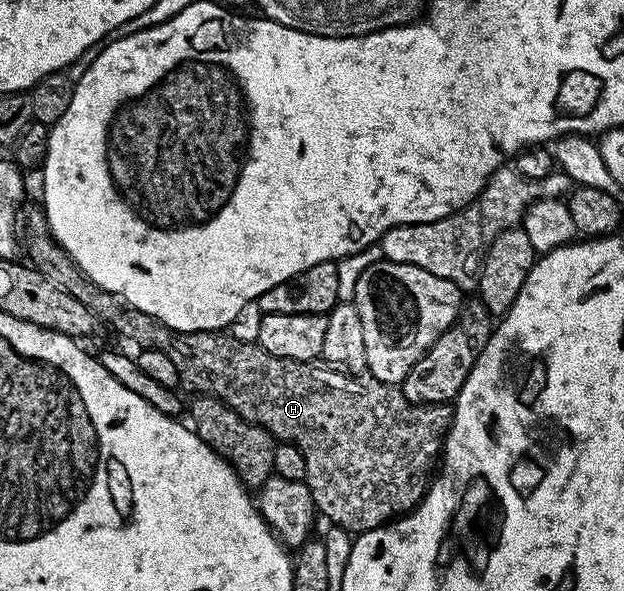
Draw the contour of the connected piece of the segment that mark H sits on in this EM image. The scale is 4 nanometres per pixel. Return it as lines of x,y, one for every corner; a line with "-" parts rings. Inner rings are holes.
41,212
32,214
30,221
25,221
20,225
20,249
24,257
26,253
25,260
36,271
40,271
44,279
51,281
55,287
60,287
60,291
72,295
72,299
84,303
84,307
88,307
88,311
92,311
92,315
103,326
111,325
120,336
127,337
132,344
138,345
139,350
164,351
164,355
172,359
176,371
180,371
182,385
190,388
191,394
220,399
225,405
232,407
236,415
248,419
248,423
267,429
275,442
300,447
300,455
304,455
306,468
305,483
310,489
315,510
321,516
323,513
330,520
331,526
345,529
354,535
367,533
369,529
380,529
383,525
409,514
411,509
418,506
418,502
430,488
432,474
439,464
440,454
446,443
446,432
454,418
453,404
417,405
402,394
398,385
348,377
322,363
280,359
264,351
264,347
255,342
236,339
228,331
201,329
177,333
152,315
140,311
140,307
132,307
128,299
112,291
104,291
104,287
92,283
92,279
84,276
80,267
64,251
64,247
51,235

